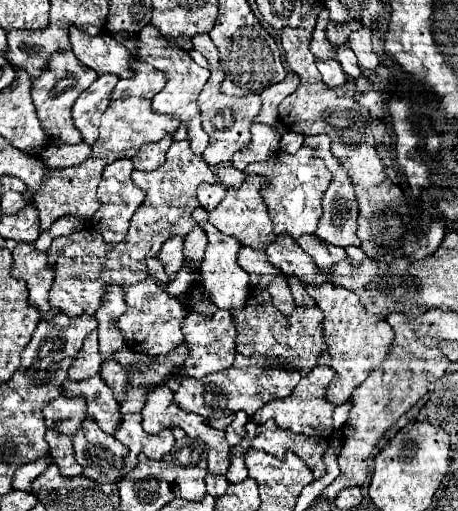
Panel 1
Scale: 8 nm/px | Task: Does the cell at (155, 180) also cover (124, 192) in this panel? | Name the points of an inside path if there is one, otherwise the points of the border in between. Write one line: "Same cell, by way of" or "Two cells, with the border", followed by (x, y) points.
Two cells, with the border (129, 232), (133, 214), (141, 207), (146, 196), (146, 192), (142, 191), (141, 188), (138, 188), (132, 182), (131, 174), (134, 170)

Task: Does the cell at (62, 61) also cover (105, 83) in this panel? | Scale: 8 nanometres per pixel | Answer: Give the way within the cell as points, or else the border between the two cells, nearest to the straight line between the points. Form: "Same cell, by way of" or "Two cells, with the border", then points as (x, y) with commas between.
Two cells, with the border (84, 141), (81, 131), (75, 126), (72, 119), (73, 104), (81, 95), (81, 92), (87, 90), (97, 80), (99, 74)

